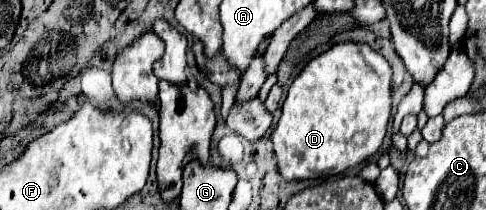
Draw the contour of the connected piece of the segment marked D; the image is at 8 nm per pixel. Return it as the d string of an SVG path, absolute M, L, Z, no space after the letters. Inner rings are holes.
M337 43L329 51L311 59L287 91L281 119L271 135L279 163L279 173L287 181L313 179L325 173L343 173L367 161L379 151L391 117L391 65L367 43Z

